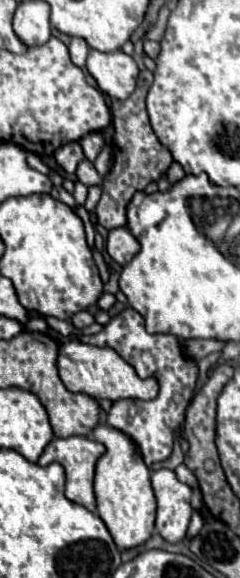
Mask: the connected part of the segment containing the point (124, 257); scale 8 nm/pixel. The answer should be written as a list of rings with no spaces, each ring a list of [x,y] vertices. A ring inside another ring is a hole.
[[[119,227],[119,229],[109,231],[107,253],[115,263],[127,265],[131,261],[131,257],[135,257],[137,251],[139,251],[139,241],[135,241],[135,237],[131,237],[127,227]]]

